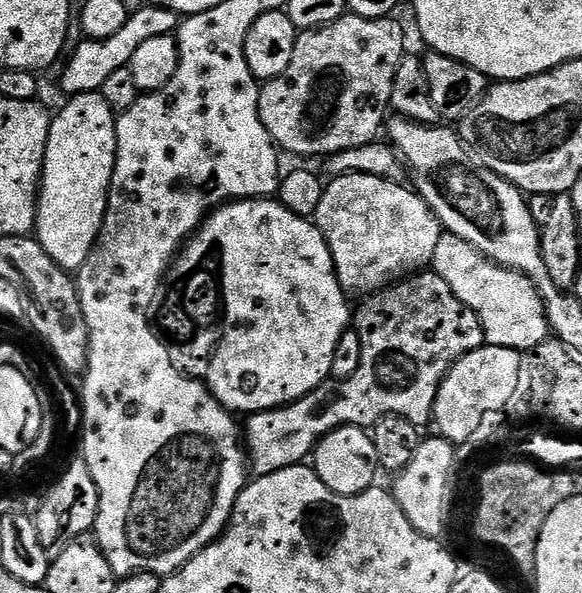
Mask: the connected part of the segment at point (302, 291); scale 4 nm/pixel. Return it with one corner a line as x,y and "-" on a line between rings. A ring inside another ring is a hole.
274,197
231,201
214,208
186,240
174,260
178,271
194,267
214,243
222,247
222,259
226,259
226,311
230,311
230,327
226,327
226,339
222,339
222,351
218,351
214,367
204,373
210,394
231,413
273,411
275,407
295,403
330,379
332,353
336,353
336,344
352,323
352,307
346,304
348,296
338,284
332,253
322,230
317,222
292,213

